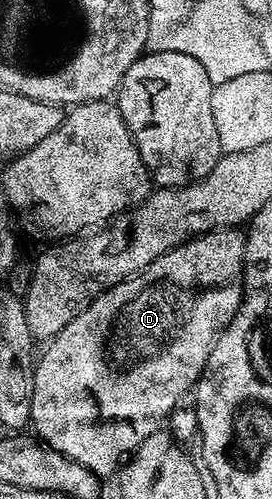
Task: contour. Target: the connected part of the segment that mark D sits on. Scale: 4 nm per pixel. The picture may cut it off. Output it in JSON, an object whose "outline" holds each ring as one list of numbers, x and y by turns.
{"outline":[[223,227,221,231,207,231,204,235,199,235,197,239,191,239,189,243,178,245,170,249,158,261,154,261,137,275,131,275,128,279,123,279,118,285,114,285,109,291,103,291,97,299,62,333,58,333,52,339,47,340,44,352,39,352,35,360,36,372,34,373,34,401,32,402,31,426,36,426,35,434,49,447,54,448,58,453,78,461,78,465,86,465,95,475,107,477,115,476,121,470,122,464,131,456,137,447,146,441,155,431,161,430,168,422,168,416,173,414,183,395,189,394,200,382,200,376,204,374,204,366,208,363,208,358,212,352,212,347,216,343,216,337,228,326,232,318,236,316,236,310,240,308,240,302,244,300,244,240,245,232,240,229]]}

